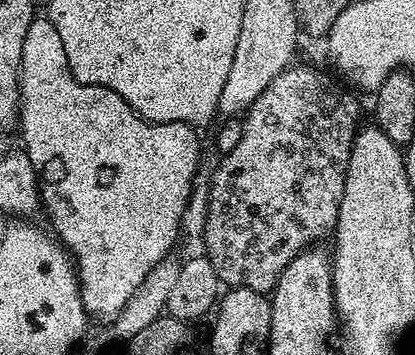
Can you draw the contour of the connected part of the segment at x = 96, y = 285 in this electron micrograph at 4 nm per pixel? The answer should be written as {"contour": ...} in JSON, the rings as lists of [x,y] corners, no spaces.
{"contour":[[[35,16],[32,24],[28,24],[28,33],[24,36],[24,49],[20,52],[20,72],[18,73],[18,87],[20,88],[20,131],[24,152],[28,160],[32,160],[34,171],[38,173],[40,187],[40,202],[50,213],[50,222],[54,225],[53,233],[60,239],[63,247],[72,255],[72,262],[76,267],[78,284],[82,291],[82,303],[87,315],[91,319],[115,319],[124,308],[133,293],[144,283],[152,268],[160,264],[171,253],[174,241],[180,238],[180,227],[184,208],[190,199],[194,173],[198,170],[198,134],[193,125],[184,122],[148,122],[141,118],[136,111],[116,92],[99,86],[80,84],[72,76],[68,68],[68,56],[64,56],[64,44],[60,44],[60,35],[51,24],[49,17]]]}

